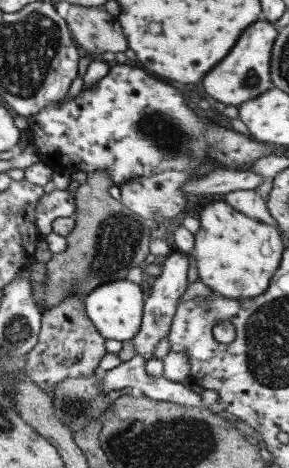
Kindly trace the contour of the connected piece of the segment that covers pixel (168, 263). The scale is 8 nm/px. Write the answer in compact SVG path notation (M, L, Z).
M172 250L164 262L161 276L157 277L152 286L151 294L145 299L140 331L138 331L138 335L133 339L136 356L142 356L144 360L152 360L156 345L159 344L160 340L169 335L170 326L178 306L178 301L182 294L186 292L187 286L189 285L189 254L190 253Z

